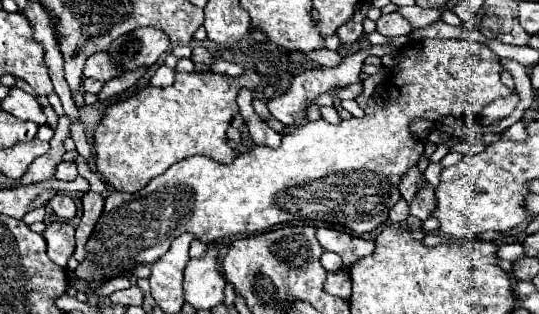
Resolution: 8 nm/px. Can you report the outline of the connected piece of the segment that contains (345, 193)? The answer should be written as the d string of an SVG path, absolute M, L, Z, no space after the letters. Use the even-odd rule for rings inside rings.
M426 39L418 50L409 46L404 49L404 59L398 63L398 71L394 71L394 77L388 81L386 99L378 101L368 97L368 107L364 109L366 115L362 119L354 117L340 121L338 125L326 123L324 119L306 121L304 125L290 129L288 135L284 133L282 145L278 149L250 143L250 149L234 157L230 165L194 155L172 165L166 173L154 177L138 193L112 191L106 199L104 213L96 223L94 235L86 245L88 257L76 269L76 277L86 281L90 289L96 289L92 285L104 283L114 275L128 275L128 271L140 263L152 265L182 233L194 233L198 241L210 243L226 235L264 233L268 227L288 221L324 221L342 225L356 235L370 233L388 221L390 209L402 199L402 193L398 191L402 177L418 163L424 153L424 143L412 137L410 123L416 119L428 119L436 123L442 117L458 117L466 121L478 117L482 109L494 99L512 95L512 89L502 85L500 73L502 65L498 55L482 43L464 39Z

